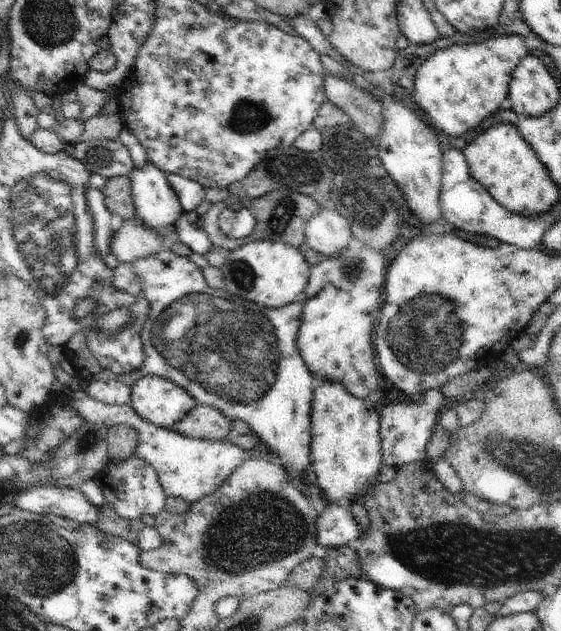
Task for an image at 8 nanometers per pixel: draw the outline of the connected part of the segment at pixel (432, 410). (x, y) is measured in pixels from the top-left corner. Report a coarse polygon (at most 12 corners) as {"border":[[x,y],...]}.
{"border":[[432,388],[420,401],[380,414],[382,467],[427,461],[438,411],[451,401]]}

